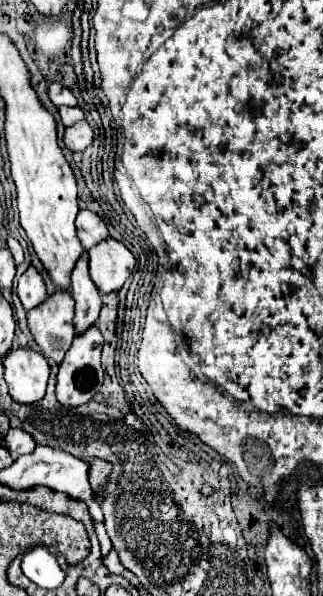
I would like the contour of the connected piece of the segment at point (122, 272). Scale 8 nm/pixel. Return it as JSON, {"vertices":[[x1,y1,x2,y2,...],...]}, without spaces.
{"vertices":[[108,237,88,251,90,279,100,293,118,293,134,271,134,255,116,239]]}

